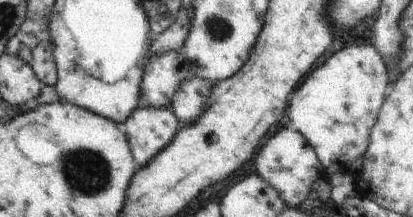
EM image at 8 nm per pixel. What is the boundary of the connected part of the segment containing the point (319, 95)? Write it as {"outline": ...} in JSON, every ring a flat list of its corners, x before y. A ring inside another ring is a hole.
{"outline":[[372,44,353,45,339,53,333,53,325,63,317,65,288,97,287,113,289,127,299,131,312,145,326,173,352,173,357,168,369,145,371,127,386,100,391,81,385,61]]}

